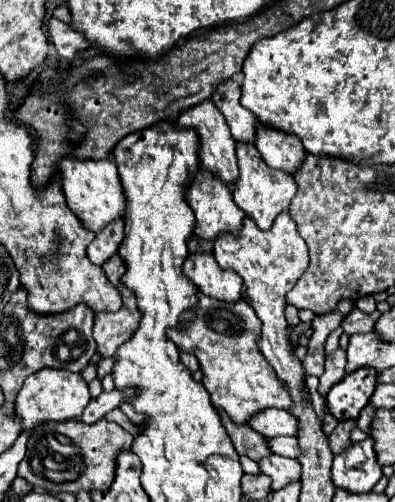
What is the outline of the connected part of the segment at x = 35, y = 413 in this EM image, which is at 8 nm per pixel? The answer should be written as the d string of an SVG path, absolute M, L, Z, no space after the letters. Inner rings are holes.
M42 368L34 372L30 378L26 378L24 388L20 390L20 396L16 398L16 414L22 418L24 428L32 428L34 424L42 420L54 420L64 422L74 416L80 416L90 402L88 384L82 380L80 374L74 374L70 370L56 370L56 368Z

